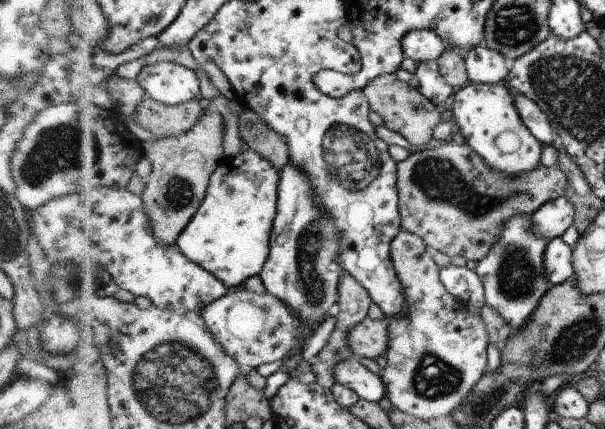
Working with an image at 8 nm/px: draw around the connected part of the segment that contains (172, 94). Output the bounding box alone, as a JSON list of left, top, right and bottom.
[138,62,203,105]

